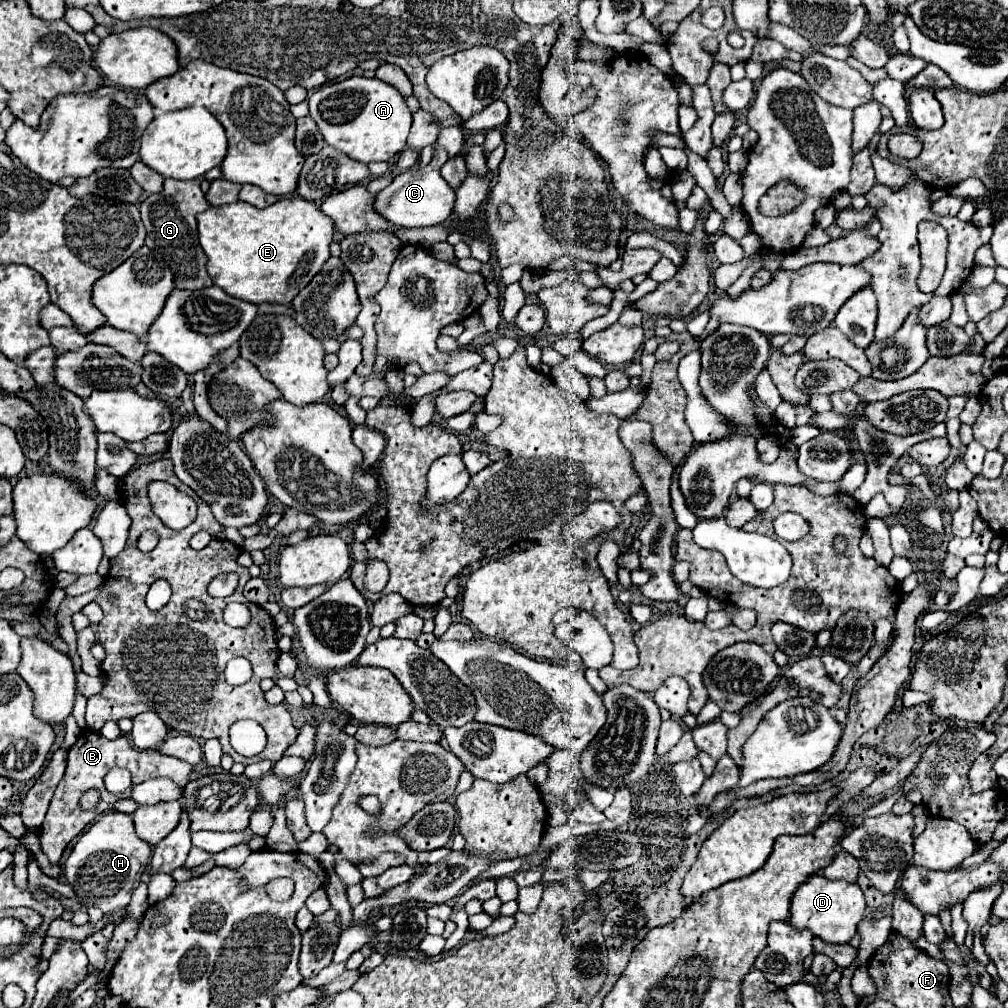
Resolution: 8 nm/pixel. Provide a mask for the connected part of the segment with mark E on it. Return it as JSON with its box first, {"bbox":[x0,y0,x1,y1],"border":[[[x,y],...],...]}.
{"bbox":[197,196,333,304],"border":[[[299,196],[277,200],[263,210],[245,202],[233,202],[219,208],[211,206],[197,216],[197,222],[199,244],[207,256],[207,272],[213,284],[225,290],[229,296],[251,304],[289,304],[331,256],[329,244],[333,240],[333,222],[325,214],[321,214],[321,210],[313,202]]]}

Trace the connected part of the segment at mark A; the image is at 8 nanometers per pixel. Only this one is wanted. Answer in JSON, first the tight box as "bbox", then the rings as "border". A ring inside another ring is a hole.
{"bbox":[307,76,411,164],"border":[[[351,76],[343,82],[321,86],[307,98],[309,116],[317,122],[325,142],[349,158],[369,164],[389,160],[405,148],[411,128],[411,112],[405,98],[377,78]]]}

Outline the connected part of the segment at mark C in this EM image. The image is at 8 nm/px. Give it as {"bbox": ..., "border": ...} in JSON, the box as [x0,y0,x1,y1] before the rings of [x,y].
{"bbox":[373,146,455,228],"border":[[[435,146],[433,160],[430,164],[427,164],[425,168],[411,168],[411,170],[399,174],[397,178],[393,178],[393,182],[387,188],[383,188],[375,196],[375,202],[373,202],[375,210],[383,218],[387,218],[391,224],[403,226],[403,228],[433,226],[433,224],[441,224],[443,220],[447,220],[449,214],[453,212],[455,192],[441,176],[440,169],[445,162],[447,162],[447,152],[439,146]]]}

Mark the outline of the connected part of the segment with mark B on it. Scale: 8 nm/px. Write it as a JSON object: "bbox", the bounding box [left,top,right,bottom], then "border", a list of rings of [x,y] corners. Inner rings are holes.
{"bbox":[39,730,193,864],"border":[[[83,730],[77,738],[77,742],[69,748],[69,766],[65,770],[65,776],[63,780],[59,782],[55,794],[53,794],[53,800],[49,804],[49,810],[47,810],[47,816],[39,828],[39,840],[41,840],[41,850],[47,854],[49,862],[51,864],[57,864],[65,846],[85,828],[89,826],[97,816],[113,810],[113,804],[121,798],[129,798],[131,792],[125,790],[121,794],[113,794],[105,788],[103,784],[103,778],[105,774],[115,768],[115,766],[123,766],[131,772],[133,776],[133,784],[139,784],[139,782],[145,782],[149,778],[169,778],[173,780],[179,788],[183,788],[189,778],[191,778],[191,770],[193,766],[179,760],[179,758],[173,758],[173,756],[167,756],[167,754],[161,754],[159,750],[137,750],[131,746],[129,738],[125,734],[121,734],[119,738],[115,740],[107,740],[105,736],[101,736],[99,732],[95,730]],[[89,788],[97,788],[101,792],[101,802],[95,806],[95,810],[81,810],[79,808],[79,796],[81,792],[89,790]]]}

